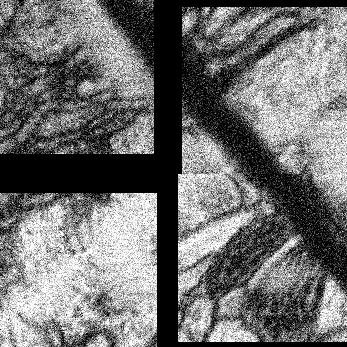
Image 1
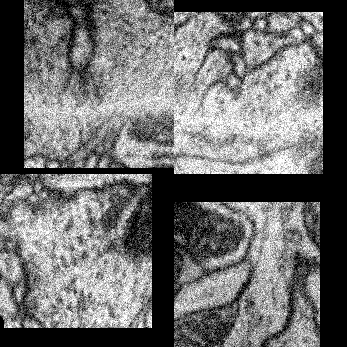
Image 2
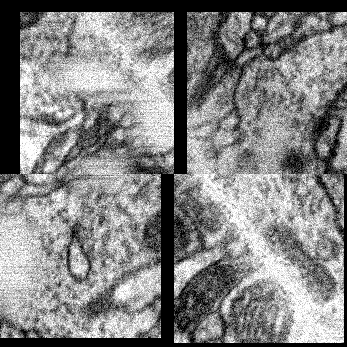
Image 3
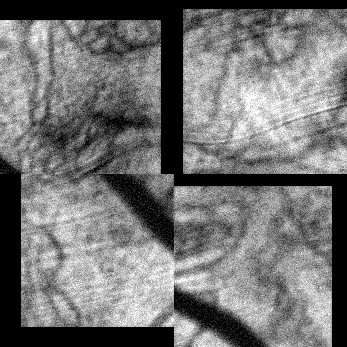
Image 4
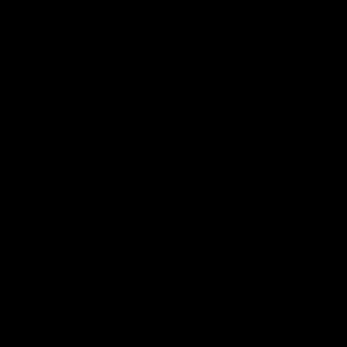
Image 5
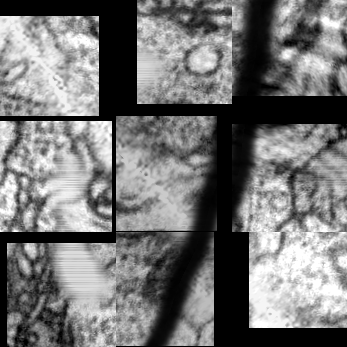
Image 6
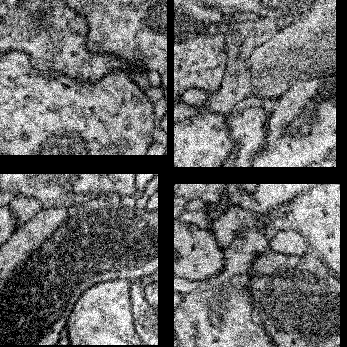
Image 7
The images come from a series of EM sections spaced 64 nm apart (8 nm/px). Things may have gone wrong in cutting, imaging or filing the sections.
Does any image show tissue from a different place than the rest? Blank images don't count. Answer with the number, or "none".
7

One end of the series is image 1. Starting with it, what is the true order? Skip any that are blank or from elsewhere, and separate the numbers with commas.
1, 3, 4, 2, 6

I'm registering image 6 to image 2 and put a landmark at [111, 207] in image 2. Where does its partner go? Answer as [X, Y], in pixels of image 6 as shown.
[142, 250]

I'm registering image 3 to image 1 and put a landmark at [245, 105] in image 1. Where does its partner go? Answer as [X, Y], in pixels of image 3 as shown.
[297, 67]

